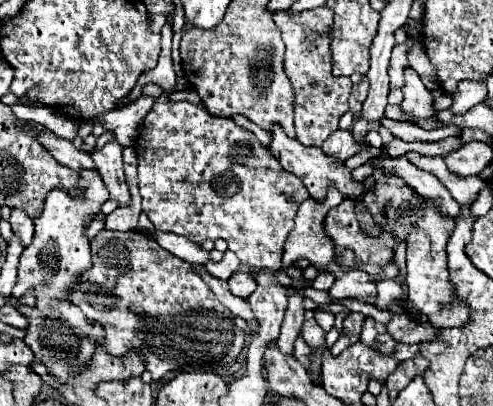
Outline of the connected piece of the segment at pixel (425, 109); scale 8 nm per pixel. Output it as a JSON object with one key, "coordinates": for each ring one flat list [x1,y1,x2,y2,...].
{"coordinates":[[413,68,405,70,405,100,401,102,401,110,405,114,405,122,417,120,435,120,437,110,433,108,433,94,423,86,419,74]]}

